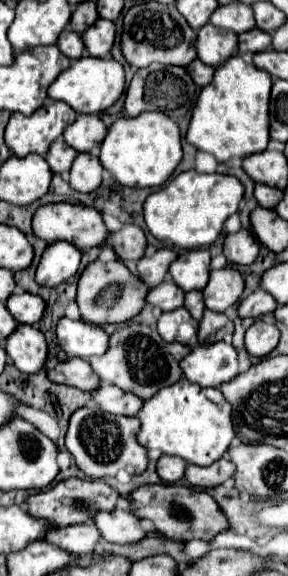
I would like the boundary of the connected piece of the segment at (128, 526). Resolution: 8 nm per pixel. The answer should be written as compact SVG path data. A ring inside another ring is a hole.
M121 496L113 512L97 512L93 518L103 538L113 544L137 544L145 538L139 518L133 514L129 501Z

